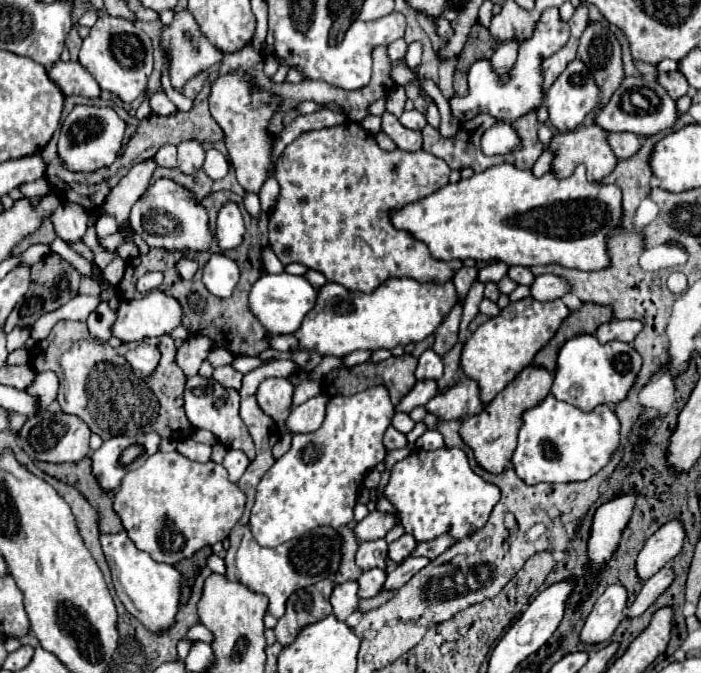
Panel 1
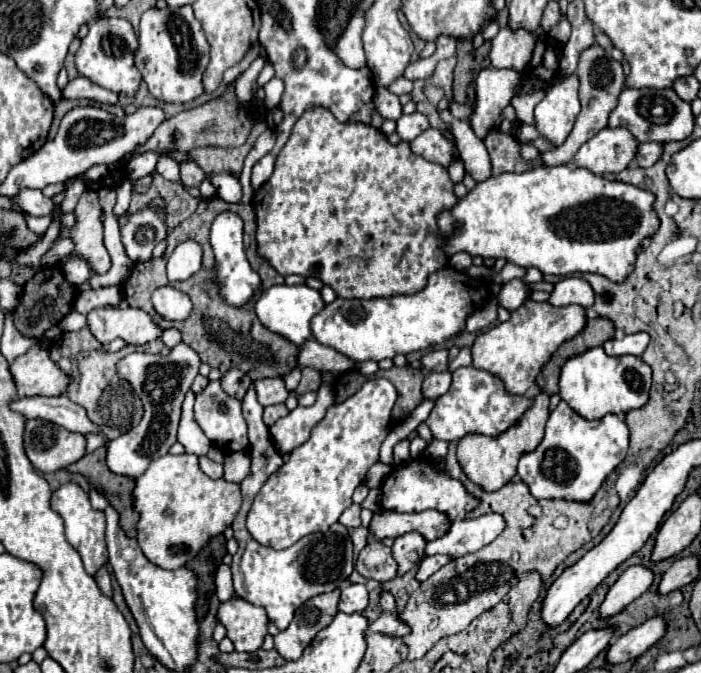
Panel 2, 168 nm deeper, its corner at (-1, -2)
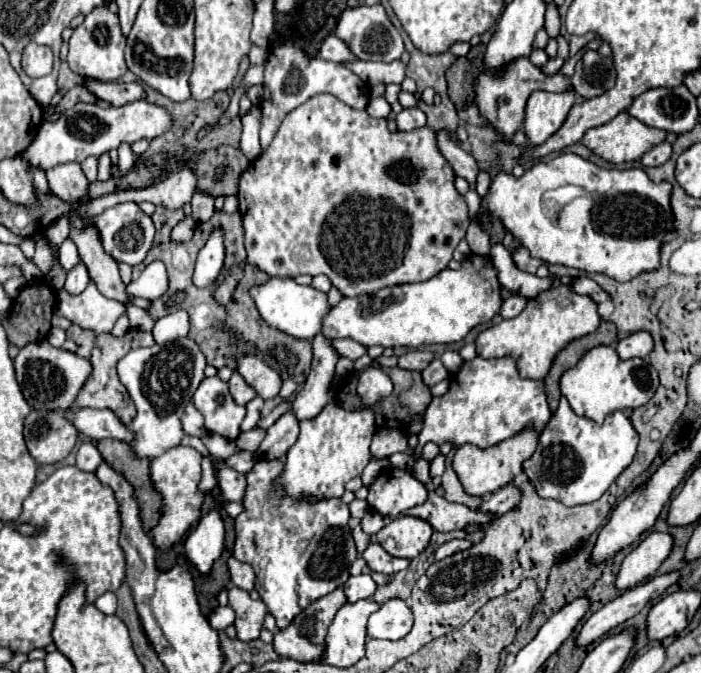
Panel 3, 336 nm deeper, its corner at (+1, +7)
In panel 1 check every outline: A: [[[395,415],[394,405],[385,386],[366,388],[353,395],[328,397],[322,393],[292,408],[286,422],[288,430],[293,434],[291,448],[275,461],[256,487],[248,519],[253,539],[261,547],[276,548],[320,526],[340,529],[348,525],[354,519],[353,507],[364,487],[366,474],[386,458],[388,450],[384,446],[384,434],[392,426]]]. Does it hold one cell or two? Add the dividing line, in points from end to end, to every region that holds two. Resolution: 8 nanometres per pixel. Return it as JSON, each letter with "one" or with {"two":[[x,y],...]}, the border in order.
{"A":{"two":[[329,397],[325,407],[325,416],[320,425],[312,431],[293,434]]}}

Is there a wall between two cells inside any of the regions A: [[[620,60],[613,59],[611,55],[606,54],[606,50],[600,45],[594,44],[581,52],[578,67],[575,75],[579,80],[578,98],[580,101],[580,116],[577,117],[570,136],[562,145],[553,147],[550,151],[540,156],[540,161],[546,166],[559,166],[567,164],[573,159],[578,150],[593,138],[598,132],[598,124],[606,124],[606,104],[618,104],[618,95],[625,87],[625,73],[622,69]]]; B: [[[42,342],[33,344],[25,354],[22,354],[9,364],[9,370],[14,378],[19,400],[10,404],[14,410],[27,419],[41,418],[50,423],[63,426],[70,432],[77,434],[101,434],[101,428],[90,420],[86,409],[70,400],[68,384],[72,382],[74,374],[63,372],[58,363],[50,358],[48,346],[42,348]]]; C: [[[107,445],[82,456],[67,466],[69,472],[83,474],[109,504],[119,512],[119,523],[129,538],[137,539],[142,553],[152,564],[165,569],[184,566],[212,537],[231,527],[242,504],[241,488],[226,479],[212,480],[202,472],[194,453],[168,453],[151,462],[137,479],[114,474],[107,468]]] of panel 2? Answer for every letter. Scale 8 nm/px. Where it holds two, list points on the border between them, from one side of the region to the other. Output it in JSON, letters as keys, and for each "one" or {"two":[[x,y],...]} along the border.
{"A":"one","B":{"two":[[67,394],[52,396],[36,395],[19,398]]},"C":{"two":[[135,479],[132,497],[133,507],[138,515],[136,524],[137,538]]}}

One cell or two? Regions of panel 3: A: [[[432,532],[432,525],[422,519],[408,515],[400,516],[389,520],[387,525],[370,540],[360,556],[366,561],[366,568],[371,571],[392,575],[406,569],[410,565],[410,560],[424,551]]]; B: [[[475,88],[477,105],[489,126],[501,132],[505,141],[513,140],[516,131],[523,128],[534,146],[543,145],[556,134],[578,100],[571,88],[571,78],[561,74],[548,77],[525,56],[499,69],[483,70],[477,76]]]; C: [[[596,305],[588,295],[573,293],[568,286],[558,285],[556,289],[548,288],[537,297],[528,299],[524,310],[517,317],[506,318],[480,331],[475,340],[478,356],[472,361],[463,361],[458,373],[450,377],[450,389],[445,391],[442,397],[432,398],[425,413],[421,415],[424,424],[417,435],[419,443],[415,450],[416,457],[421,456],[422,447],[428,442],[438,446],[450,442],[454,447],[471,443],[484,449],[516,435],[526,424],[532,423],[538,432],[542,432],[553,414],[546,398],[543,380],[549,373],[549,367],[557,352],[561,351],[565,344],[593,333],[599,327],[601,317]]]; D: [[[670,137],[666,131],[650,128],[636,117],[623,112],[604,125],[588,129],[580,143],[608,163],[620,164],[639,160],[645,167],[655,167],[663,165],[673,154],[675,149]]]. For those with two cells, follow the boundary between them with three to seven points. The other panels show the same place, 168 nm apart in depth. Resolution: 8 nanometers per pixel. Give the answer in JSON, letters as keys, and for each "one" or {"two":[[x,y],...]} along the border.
{"A":{"two":[[373,539],[393,556],[409,560]]},"B":{"two":[[570,88],[560,91],[540,88],[535,90],[527,98],[524,106],[523,127]]},"C":{"two":[[478,356],[509,356],[513,360],[517,371],[523,377],[542,380]]},"D":{"two":[[669,138],[667,137],[654,144],[638,159]]}}

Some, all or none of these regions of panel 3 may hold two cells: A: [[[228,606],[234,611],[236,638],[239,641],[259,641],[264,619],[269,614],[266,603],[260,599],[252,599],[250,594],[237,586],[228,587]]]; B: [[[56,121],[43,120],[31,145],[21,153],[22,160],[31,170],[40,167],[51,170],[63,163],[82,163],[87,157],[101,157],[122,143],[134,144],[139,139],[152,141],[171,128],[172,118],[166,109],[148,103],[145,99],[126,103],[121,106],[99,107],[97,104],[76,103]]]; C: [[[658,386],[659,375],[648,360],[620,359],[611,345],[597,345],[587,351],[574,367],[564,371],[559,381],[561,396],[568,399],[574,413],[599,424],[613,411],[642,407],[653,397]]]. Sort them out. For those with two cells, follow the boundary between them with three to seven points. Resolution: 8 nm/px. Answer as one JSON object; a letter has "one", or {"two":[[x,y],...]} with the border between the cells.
{"A":"one","B":"one","C":"one"}

